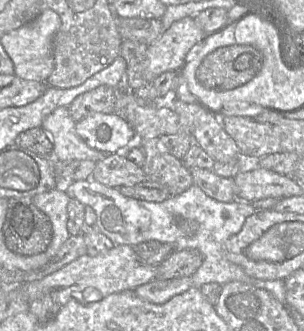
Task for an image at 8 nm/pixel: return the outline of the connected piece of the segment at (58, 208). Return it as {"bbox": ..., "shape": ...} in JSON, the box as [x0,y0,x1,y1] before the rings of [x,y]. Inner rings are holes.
{"bbox":[32,188,70,245],"shape":[[[58,188],[40,193],[32,198],[34,205],[50,219],[53,227],[53,240],[56,239],[56,245],[61,240],[64,243],[70,237],[67,229],[69,200],[67,193]]]}

